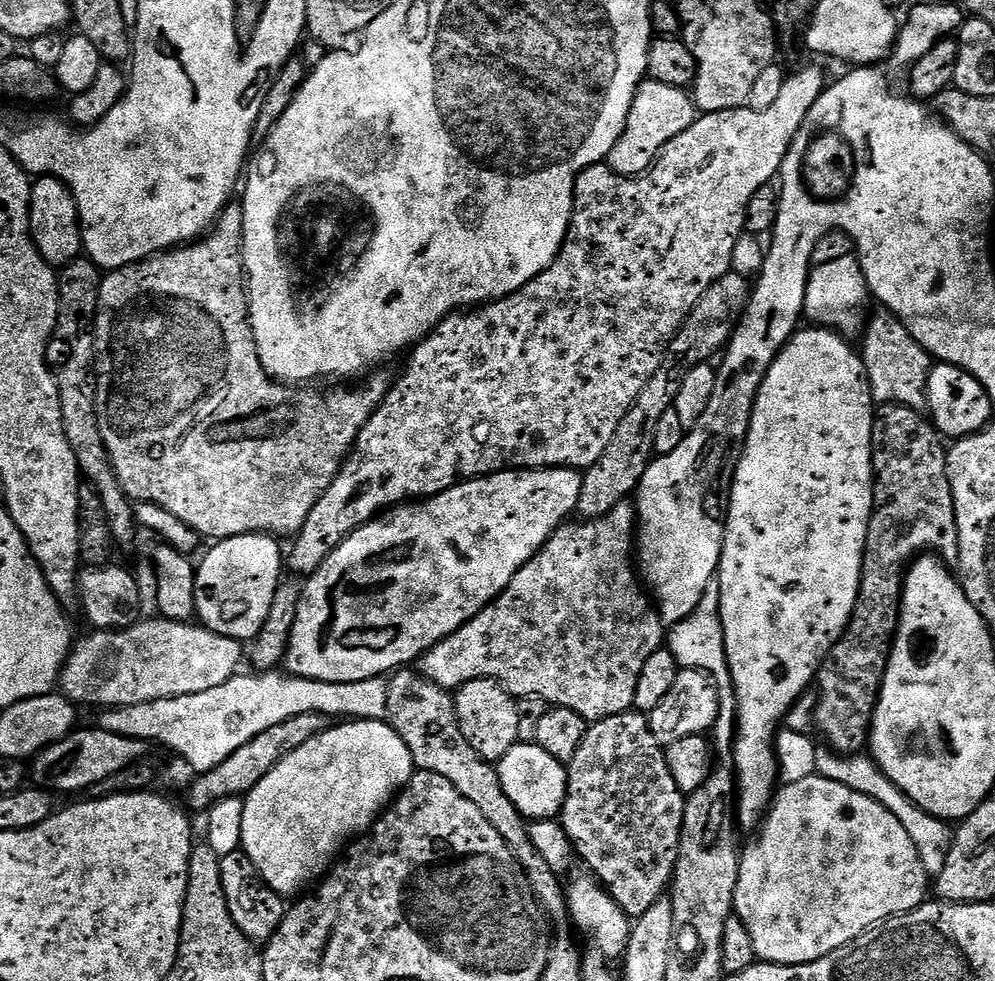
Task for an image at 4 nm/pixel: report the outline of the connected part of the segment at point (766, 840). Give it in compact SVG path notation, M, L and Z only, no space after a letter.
M819 774L812 775L808 778L804 778L802 781L794 782L793 784L785 783L783 787L777 791L774 797L774 803L771 808L768 809L762 823L759 825L758 833L760 836L756 837L748 846L743 849L740 857L738 886L735 888L735 902L733 909L735 913L746 922L746 928L750 931L750 938L753 939L755 954L759 961L763 963L771 964L805 964L806 962L814 962L818 958L822 958L826 954L830 954L834 950L844 948L846 945L851 944L854 936L853 934L864 934L869 930L883 925L885 922L904 915L905 912L912 912L914 909L919 908L921 904L925 903L927 892L930 892L930 877L928 872L922 866L922 858L918 854L918 850L914 846L914 838L910 838L910 834L906 834L906 826L902 826L902 822L898 822L898 818L894 818L894 814L890 814L890 810L886 810L886 806L882 806L878 802L874 802L874 798L870 798L866 794L858 794L858 790L850 790L850 786L846 786L842 782L834 782L830 778L821 776Z

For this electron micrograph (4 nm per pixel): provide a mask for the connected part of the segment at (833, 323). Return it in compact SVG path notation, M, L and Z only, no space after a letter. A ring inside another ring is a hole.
M855 255L838 258L837 261L817 265L809 273L805 283L804 303L802 305L813 325L830 328L839 332L845 339L859 337L866 326L866 318L859 314L864 302L870 298L865 274Z

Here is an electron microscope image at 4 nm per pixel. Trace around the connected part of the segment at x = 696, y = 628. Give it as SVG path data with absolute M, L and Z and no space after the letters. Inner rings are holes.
M715 587L708 588L700 605L682 622L671 625L666 636L666 646L674 654L681 669L692 669L708 673L719 697L719 716L716 720L716 735L720 738L719 748L735 744L737 696L732 675L725 656L725 634L720 621L720 594Z

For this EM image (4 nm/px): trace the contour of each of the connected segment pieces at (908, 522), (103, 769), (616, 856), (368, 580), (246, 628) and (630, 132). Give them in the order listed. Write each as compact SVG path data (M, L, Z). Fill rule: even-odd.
M882 404L874 415L872 517L866 534L860 593L848 629L824 659L818 677L820 701L816 704L816 728L824 735L823 743L845 758L868 748L876 697L880 694L896 623L900 620L900 593L912 561L921 554L935 554L952 566L960 558L945 441L917 409Z
M104 727L88 728L85 732L76 730L64 740L45 748L43 752L35 757L34 765L30 768L32 776L37 785L59 792L80 792L91 790L95 784L100 784L106 778L118 774L122 770L133 767L144 756L145 741L131 740L125 736L119 736L113 732L107 732Z
M629 710L622 714L614 714L605 720L597 720L585 731L582 738L582 746L578 746L578 754L574 754L574 758L567 761L568 770L568 796L564 799L564 807L562 809L562 823L564 832L568 839L572 841L575 853L584 858L589 864L591 875L606 889L609 896L624 909L625 913L631 914L633 917L641 916L646 910L650 910L650 906L654 906L654 902L658 902L669 891L670 881L676 863L680 857L680 835L682 834L682 822L684 821L684 801L685 793L678 790L678 786L674 782L674 778L670 774L670 766L666 766L666 758L664 757L664 748L658 736L652 732L649 724L649 717L643 712Z
M533 468L495 472L493 476L479 476L476 480L466 480L455 484L450 490L427 497L423 502L405 502L385 511L379 518L371 520L361 528L356 528L326 558L324 565L307 577L303 585L298 618L294 622L294 630L288 643L287 671L301 680L349 684L369 680L375 676L384 678L411 665L408 664L411 660L412 663L419 661L428 649L433 648L438 641L444 640L450 634L454 634L467 620L473 620L486 605L492 603L497 596L501 596L508 589L514 574L518 574L522 566L532 561L540 553L544 543L571 517L568 515L576 512L578 498L582 494L583 481L583 475L574 468Z
M257 534L255 536L235 536L229 540L222 540L211 545L212 549L205 554L204 561L199 561L196 569L196 616L203 627L209 628L211 632L222 634L231 640L239 640L241 642L251 642L255 640L256 635L262 630L262 626L270 614L270 606L274 606L274 594L282 582L280 571L285 571L286 568L286 560L282 552L280 556L280 544L281 541L279 539L273 538L267 534Z
M651 78L645 79L634 94L626 126L610 150L606 161L608 167L619 176L643 176L656 163L660 151L674 138L678 138L678 134L685 132L697 118L698 109L685 89L666 86Z

